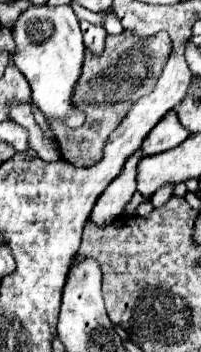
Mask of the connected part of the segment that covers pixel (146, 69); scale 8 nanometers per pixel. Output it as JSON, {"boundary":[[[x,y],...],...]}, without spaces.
{"boundary":[[[121,32],[119,36],[107,36],[105,50],[101,56],[93,56],[89,50],[85,52],[83,74],[75,86],[75,104],[85,112],[85,124],[77,130],[65,128],[59,120],[49,120],[53,134],[57,136],[61,156],[75,166],[95,166],[95,162],[103,160],[103,148],[109,134],[115,130],[119,120],[127,114],[127,108],[151,88],[171,54],[171,38],[167,32],[159,32],[149,38],[139,38],[131,32]]]}

